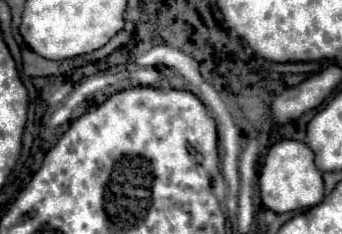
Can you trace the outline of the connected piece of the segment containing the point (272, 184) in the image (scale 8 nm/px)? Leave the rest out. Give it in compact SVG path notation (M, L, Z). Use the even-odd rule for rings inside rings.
M288 139L272 145L260 173L260 193L262 203L276 213L308 209L318 205L324 199L324 181L322 173L314 165L312 151L308 151L308 145Z

